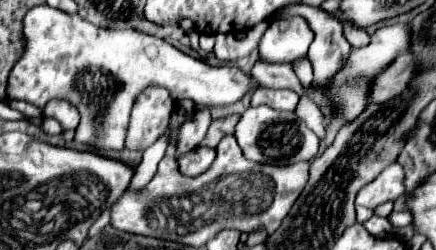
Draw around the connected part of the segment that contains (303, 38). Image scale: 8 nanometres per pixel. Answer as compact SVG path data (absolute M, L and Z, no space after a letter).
M298 16L274 20L260 40L260 58L266 62L294 62L306 56L314 32Z

